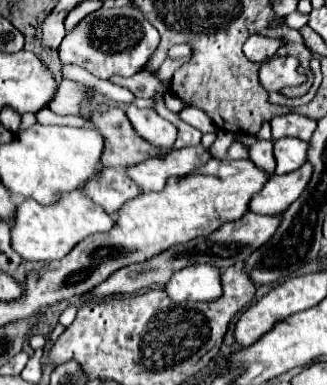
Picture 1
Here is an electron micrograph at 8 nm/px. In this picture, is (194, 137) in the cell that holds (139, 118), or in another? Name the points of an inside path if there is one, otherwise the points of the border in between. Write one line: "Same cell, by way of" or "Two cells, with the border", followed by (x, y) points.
Two cells, with the border (155, 110), (157, 113), (159, 113), (159, 115), (161, 115), (161, 117), (168, 119), (177, 128), (178, 135), (174, 144), (174, 148)

